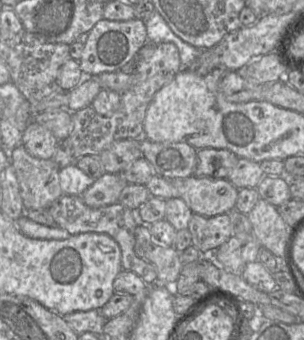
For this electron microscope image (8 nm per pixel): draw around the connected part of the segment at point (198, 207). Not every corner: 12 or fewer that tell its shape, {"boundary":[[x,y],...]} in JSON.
{"boundary":[[228,179],[171,180],[192,213],[214,217],[235,208]]}

